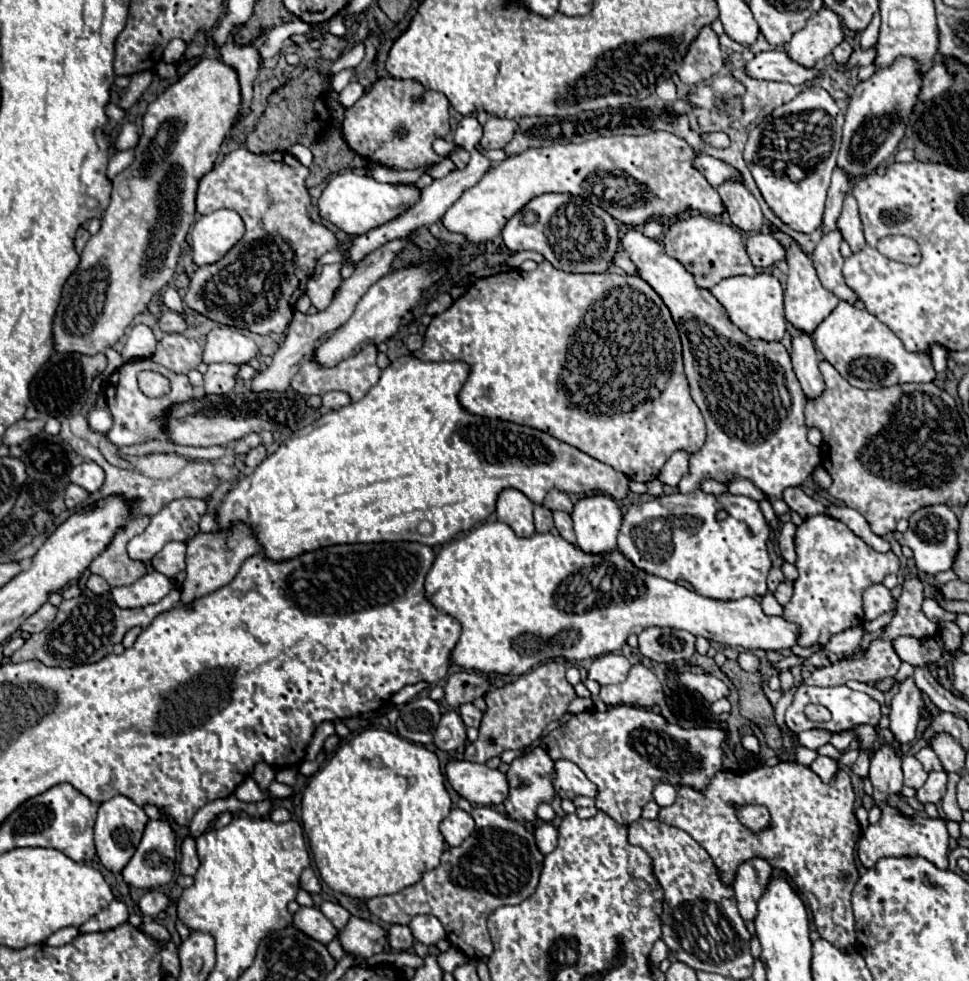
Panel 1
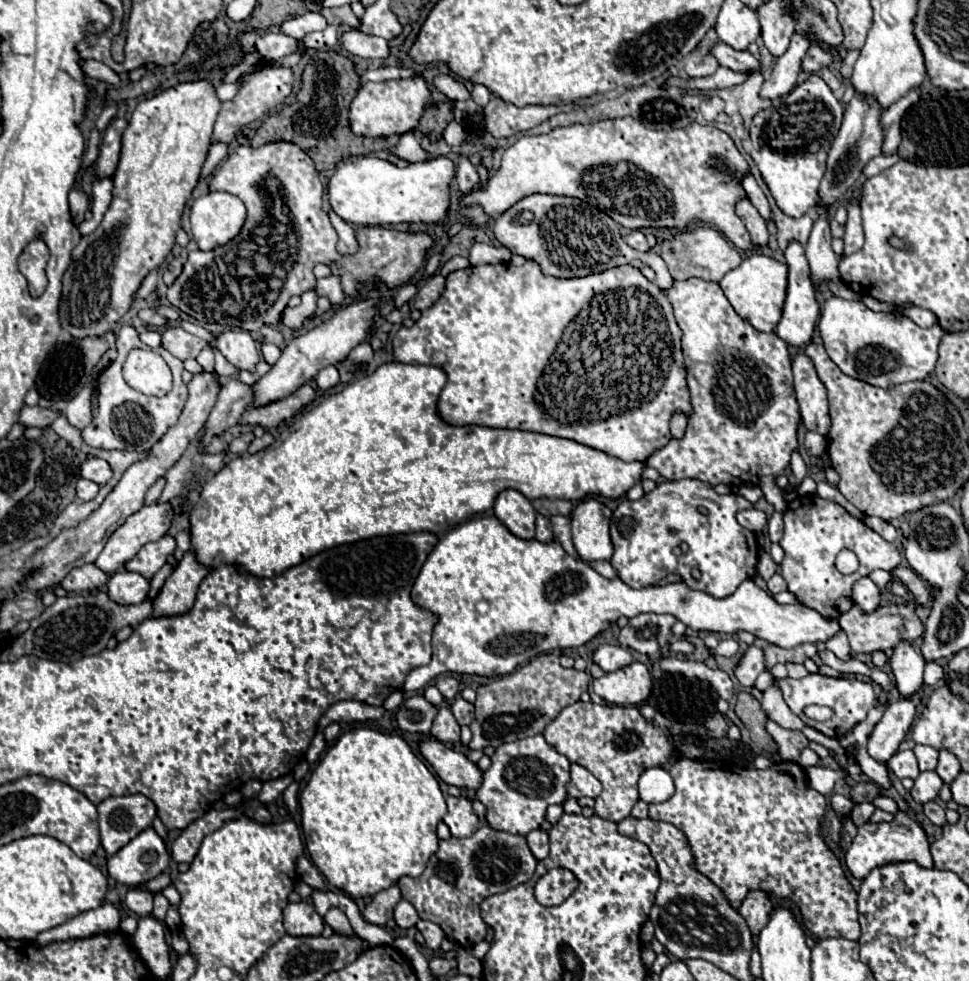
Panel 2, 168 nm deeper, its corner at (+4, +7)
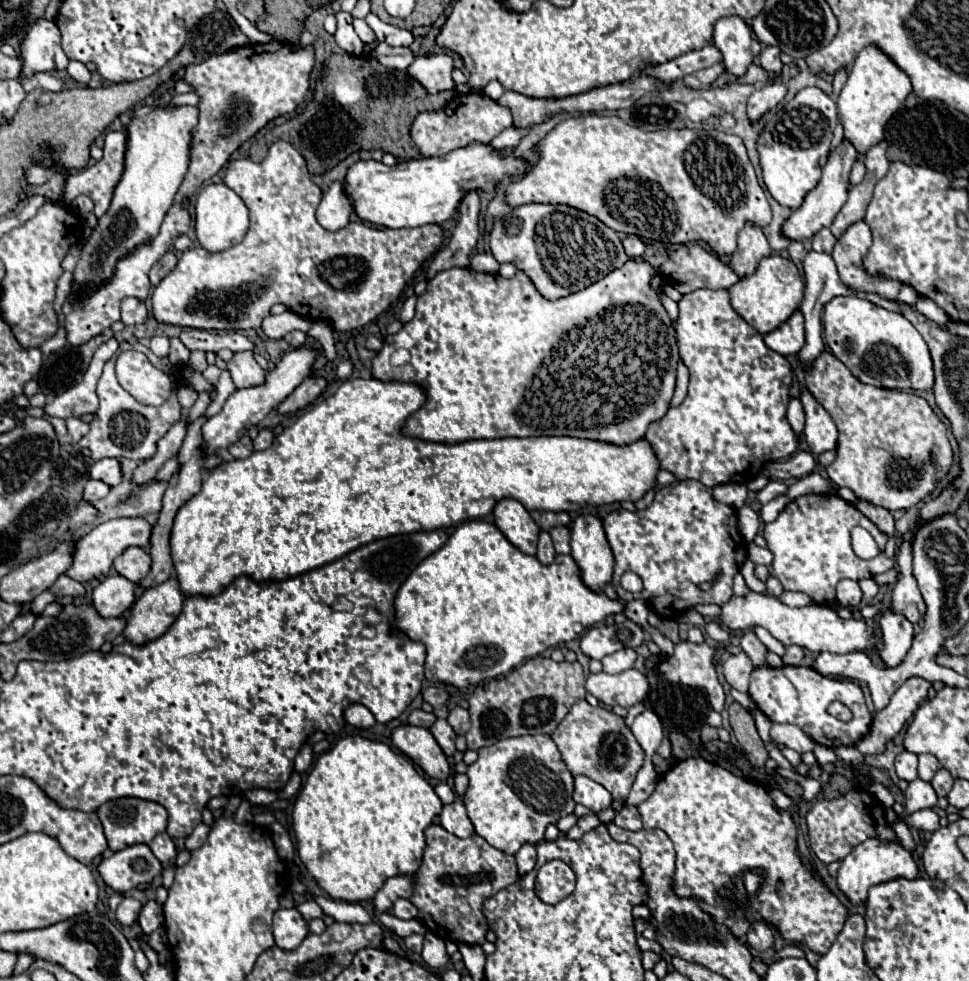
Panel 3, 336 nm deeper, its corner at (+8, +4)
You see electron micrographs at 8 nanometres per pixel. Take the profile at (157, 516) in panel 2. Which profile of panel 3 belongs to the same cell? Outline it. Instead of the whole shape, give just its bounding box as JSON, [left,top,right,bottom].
[68,517,152,583]

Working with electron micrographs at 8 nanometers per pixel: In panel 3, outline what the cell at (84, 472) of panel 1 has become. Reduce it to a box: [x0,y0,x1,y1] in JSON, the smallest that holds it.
[90,459,122,487]

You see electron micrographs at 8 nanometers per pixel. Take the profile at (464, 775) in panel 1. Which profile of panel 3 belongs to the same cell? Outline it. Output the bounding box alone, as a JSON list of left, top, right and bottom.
[392,725,452,781]

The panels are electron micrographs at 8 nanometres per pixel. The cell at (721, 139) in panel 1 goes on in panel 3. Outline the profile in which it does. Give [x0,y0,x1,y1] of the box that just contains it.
[506,115,766,255]

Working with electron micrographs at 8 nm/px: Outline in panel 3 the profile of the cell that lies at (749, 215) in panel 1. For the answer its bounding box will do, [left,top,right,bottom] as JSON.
[730,223,772,275]

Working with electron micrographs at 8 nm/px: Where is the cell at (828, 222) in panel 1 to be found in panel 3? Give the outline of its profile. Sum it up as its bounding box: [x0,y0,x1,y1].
[798,251,854,367]

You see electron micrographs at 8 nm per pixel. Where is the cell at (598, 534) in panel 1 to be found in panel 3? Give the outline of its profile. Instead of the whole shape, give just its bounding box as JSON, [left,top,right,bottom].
[572,515,614,589]

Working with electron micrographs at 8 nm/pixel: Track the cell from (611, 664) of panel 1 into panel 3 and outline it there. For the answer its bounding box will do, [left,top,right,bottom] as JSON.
[602,649,636,673]

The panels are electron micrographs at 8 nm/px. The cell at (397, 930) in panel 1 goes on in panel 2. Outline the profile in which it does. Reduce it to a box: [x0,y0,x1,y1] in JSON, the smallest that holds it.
[394,900,420,930]

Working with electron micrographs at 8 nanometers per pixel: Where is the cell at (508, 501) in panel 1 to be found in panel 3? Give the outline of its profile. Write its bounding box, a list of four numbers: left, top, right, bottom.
[494,499,540,555]

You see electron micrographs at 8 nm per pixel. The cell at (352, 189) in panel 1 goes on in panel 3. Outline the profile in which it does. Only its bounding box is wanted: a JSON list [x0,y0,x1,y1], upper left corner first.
[342,143,526,229]

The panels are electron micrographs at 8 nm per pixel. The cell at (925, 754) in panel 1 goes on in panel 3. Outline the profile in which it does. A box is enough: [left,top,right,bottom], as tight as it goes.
[918,753,940,781]

